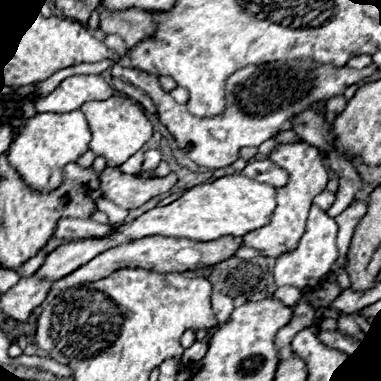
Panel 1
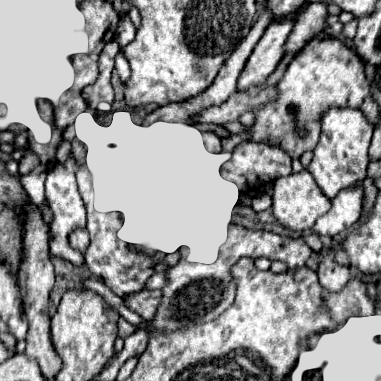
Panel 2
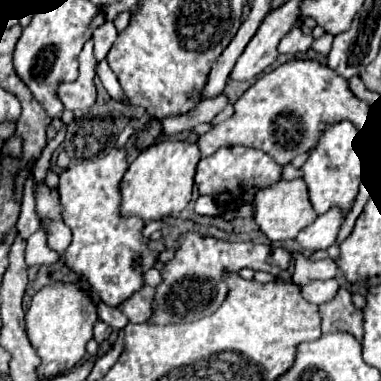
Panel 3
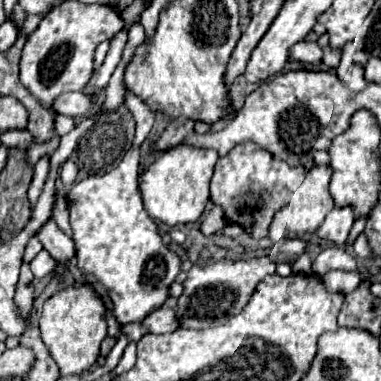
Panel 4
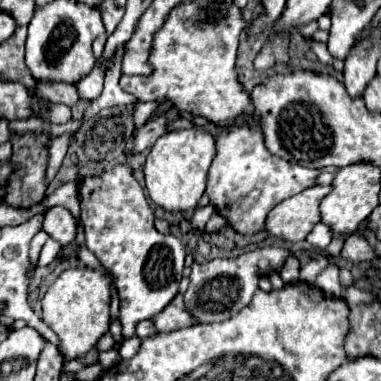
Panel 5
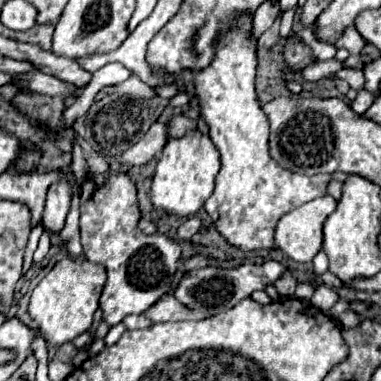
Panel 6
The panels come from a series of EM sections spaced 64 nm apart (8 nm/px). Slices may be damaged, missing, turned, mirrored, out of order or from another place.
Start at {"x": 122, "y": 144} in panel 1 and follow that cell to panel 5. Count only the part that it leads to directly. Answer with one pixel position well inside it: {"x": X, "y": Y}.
{"x": 294, "y": 219}

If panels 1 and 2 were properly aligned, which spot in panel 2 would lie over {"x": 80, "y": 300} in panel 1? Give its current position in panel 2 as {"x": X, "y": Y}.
{"x": 225, "y": 39}

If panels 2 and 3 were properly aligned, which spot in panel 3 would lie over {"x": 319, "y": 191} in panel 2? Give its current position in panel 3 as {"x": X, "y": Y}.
{"x": 307, "y": 197}

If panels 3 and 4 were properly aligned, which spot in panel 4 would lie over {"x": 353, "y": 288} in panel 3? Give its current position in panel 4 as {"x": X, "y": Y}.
{"x": 371, "y": 275}

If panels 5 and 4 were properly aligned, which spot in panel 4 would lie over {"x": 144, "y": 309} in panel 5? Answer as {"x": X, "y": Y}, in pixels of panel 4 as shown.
{"x": 142, "y": 317}

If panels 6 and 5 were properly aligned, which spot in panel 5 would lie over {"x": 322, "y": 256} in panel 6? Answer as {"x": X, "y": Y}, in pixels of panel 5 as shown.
{"x": 320, "y": 234}

